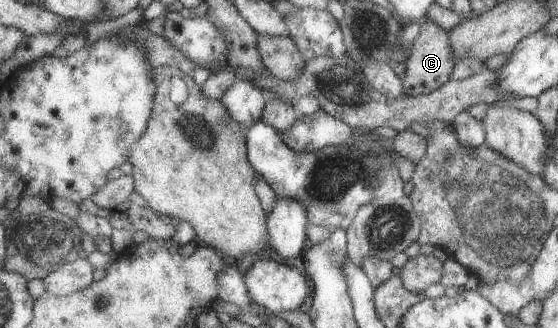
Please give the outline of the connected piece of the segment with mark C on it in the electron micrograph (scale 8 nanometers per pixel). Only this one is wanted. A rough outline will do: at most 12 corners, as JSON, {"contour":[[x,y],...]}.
{"contour":[[424,19],[401,69],[404,93],[431,94],[450,80],[448,32]]}

